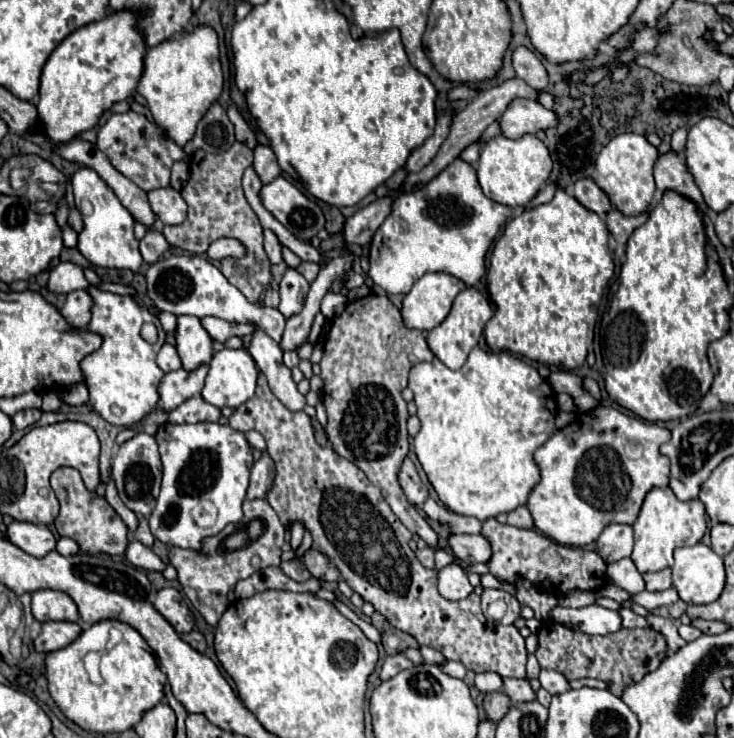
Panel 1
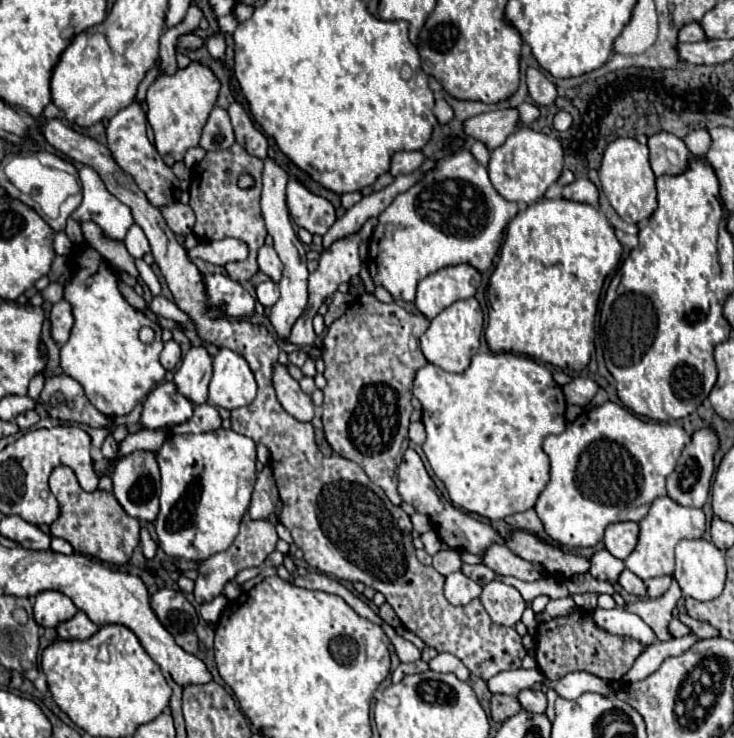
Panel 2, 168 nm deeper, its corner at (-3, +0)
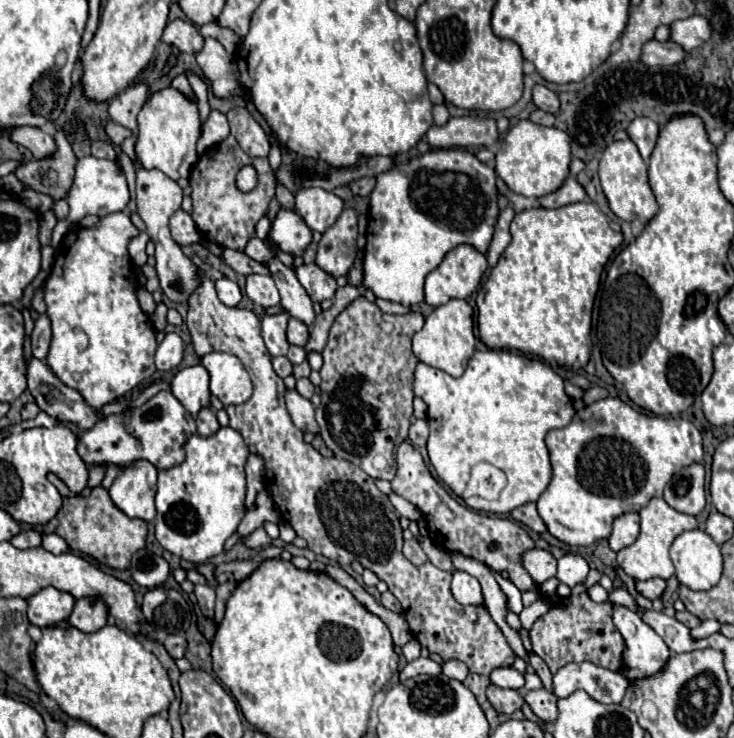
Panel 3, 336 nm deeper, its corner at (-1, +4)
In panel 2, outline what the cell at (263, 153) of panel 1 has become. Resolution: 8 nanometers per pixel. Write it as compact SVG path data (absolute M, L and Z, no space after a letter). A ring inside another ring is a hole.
M264 159L264 175L262 175L262 213L264 213L264 221L266 221L266 231L268 235L272 235L274 239L274 249L280 257L280 261L284 263L284 275L282 281L278 283L280 287L280 299L276 305L272 305L272 313L270 313L270 323L276 331L276 337L286 341L290 335L292 325L296 323L296 319L302 315L302 311L306 309L308 303L308 269L306 269L306 251L300 243L300 239L296 237L290 217L288 217L288 209L286 209L286 183L288 183L288 173L278 167L272 159Z

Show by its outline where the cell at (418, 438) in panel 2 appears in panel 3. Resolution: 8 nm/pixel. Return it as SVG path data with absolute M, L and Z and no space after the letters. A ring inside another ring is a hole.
M416 419L412 425L410 425L410 433L408 433L408 439L412 445L416 447L424 447L426 441L428 441L428 425L424 419Z

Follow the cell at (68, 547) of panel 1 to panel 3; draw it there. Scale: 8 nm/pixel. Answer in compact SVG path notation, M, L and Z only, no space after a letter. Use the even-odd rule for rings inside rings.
M42 535L42 547L46 551L50 551L52 555L60 555L60 553L68 551L66 541L62 537L58 537L58 535Z

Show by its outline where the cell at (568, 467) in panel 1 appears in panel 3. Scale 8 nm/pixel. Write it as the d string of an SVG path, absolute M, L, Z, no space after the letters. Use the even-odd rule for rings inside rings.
M618 397L600 399L584 407L574 415L570 425L548 431L546 445L552 461L552 481L536 501L538 513L558 541L576 547L606 539L616 517L630 511L638 513L652 497L662 497L662 489L680 467L702 461L702 435L690 421L644 415Z

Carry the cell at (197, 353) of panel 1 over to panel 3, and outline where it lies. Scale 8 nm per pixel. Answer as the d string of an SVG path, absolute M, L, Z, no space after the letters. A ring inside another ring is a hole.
M192 365L180 369L170 389L174 397L192 413L196 415L202 407L210 405L210 391L208 391L208 371L202 365Z

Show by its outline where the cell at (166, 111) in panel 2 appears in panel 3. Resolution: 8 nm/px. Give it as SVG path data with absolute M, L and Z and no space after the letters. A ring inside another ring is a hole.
M174 87L154 93L138 113L136 155L146 169L160 169L172 179L188 177L198 161L196 141L200 139L198 103Z

